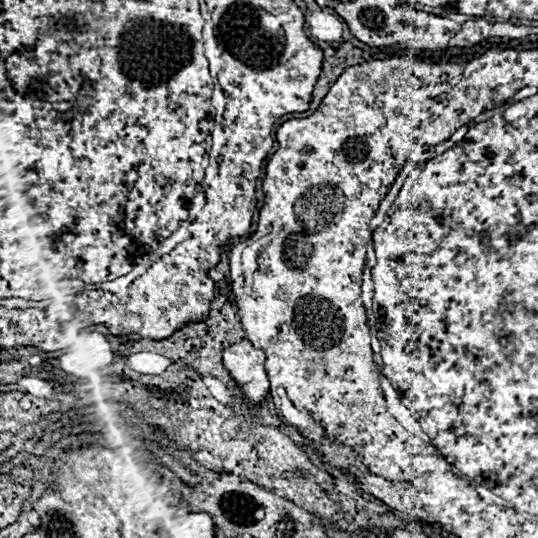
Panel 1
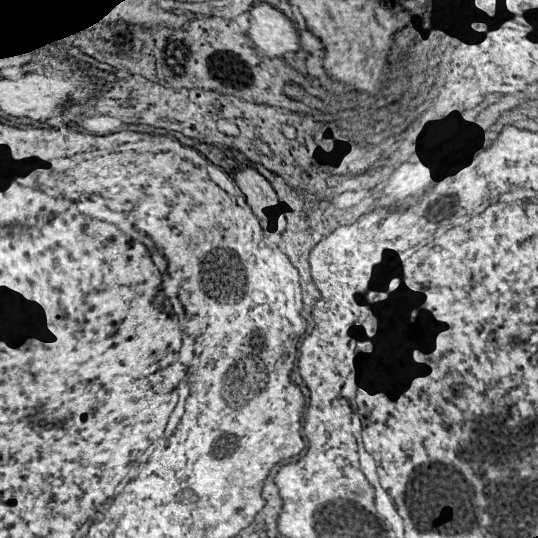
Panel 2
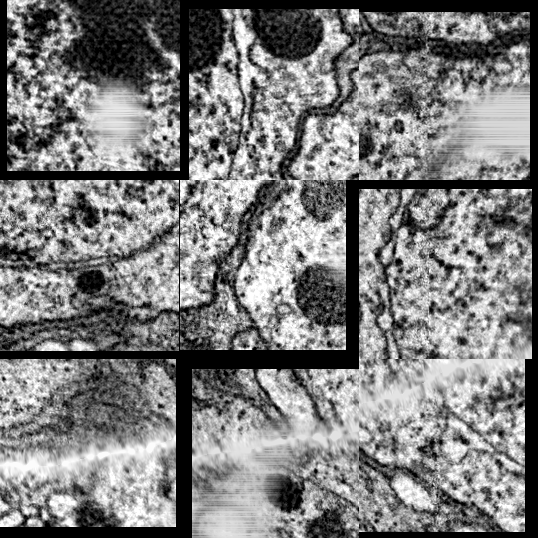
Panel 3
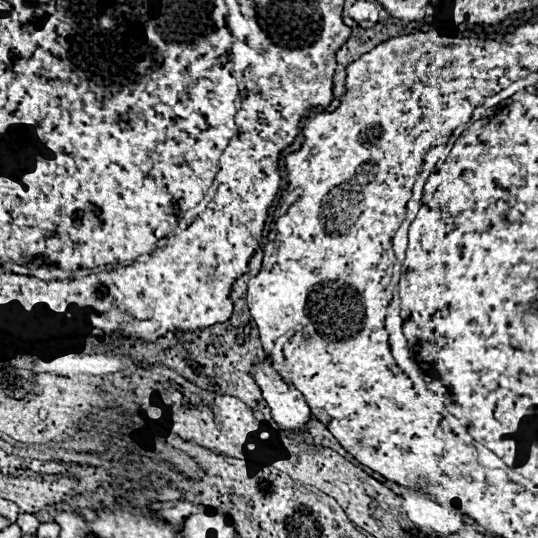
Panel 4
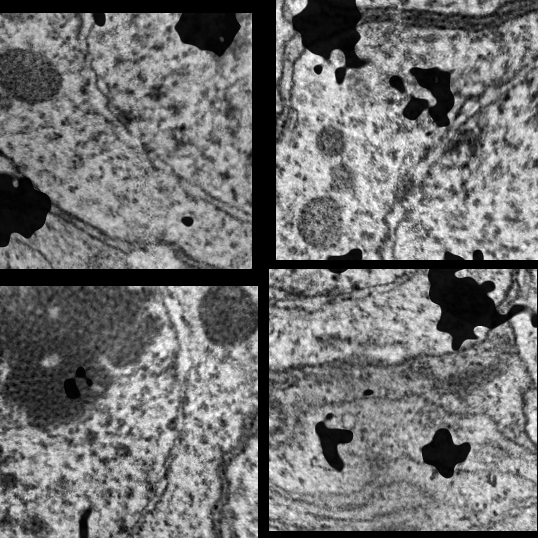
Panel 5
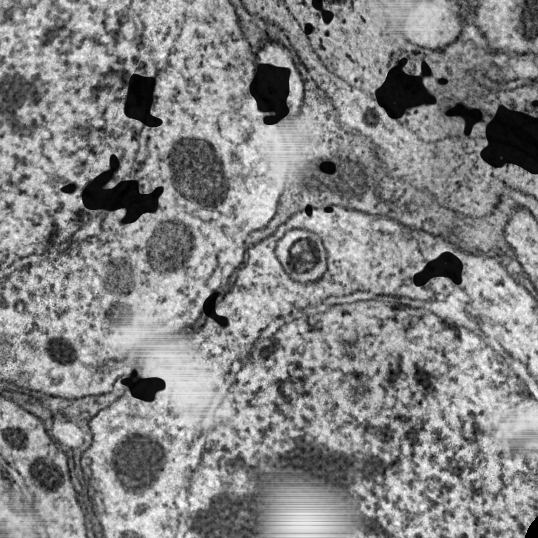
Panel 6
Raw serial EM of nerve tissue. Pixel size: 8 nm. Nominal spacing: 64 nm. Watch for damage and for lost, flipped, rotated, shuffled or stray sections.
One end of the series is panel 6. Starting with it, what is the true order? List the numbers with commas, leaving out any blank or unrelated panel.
6, 5, 4, 3, 2, 1

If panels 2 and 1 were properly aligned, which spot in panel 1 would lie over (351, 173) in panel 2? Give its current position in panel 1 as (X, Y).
(133, 391)

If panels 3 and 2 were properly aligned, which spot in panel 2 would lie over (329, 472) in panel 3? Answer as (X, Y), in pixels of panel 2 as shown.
(197, 100)

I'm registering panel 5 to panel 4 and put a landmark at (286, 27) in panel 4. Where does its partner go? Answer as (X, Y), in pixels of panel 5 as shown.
(228, 324)

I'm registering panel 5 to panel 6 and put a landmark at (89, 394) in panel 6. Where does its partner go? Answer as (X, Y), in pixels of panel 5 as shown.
(305, 55)

